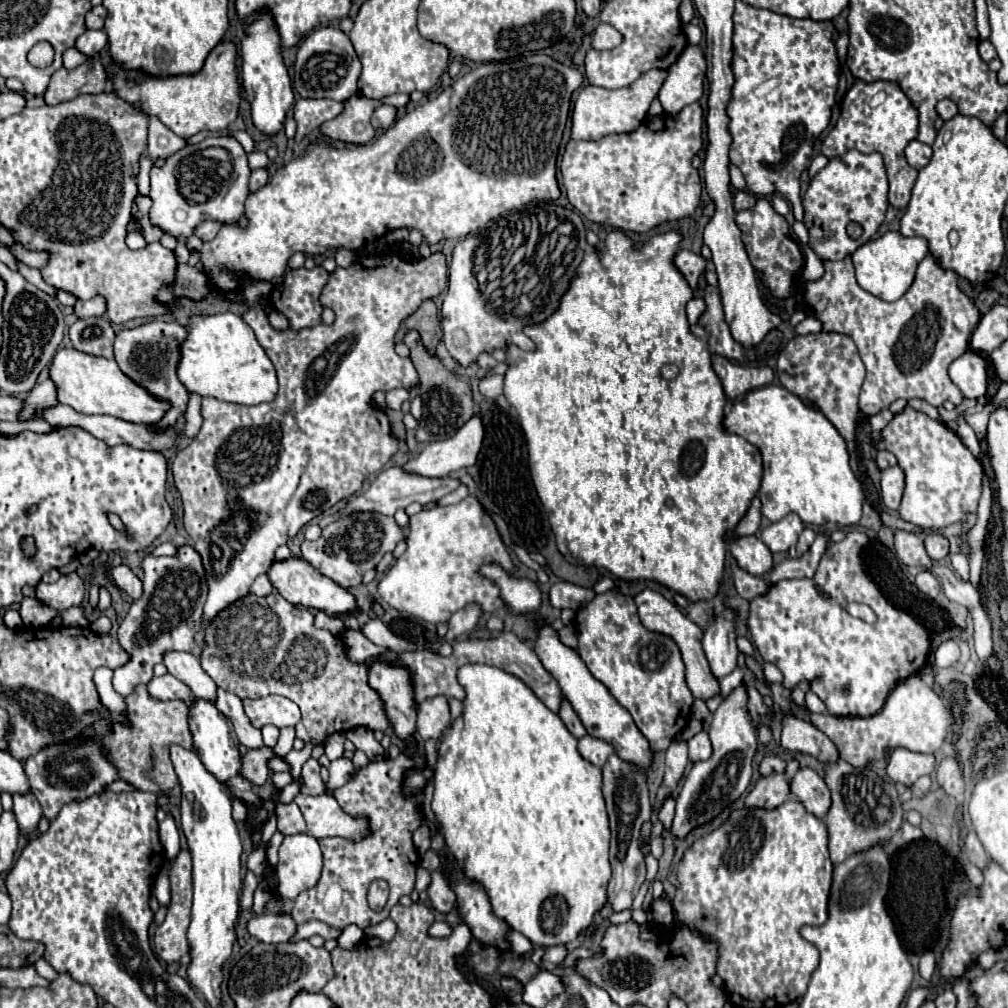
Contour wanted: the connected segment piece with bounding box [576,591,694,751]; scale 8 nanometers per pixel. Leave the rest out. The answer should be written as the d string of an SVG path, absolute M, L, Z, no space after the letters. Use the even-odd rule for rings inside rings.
M618 591L596 595L576 613L576 623L580 629L578 651L588 671L630 711L638 729L650 741L652 751L666 751L674 737L688 725L694 701L686 685L684 663L676 641L644 629L632 597Z

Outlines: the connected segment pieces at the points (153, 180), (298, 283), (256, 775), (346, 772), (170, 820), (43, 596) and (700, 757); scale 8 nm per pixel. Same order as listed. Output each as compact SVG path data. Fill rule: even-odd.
M208 137L198 145L188 145L168 157L162 167L152 167L150 171L150 193L152 207L148 211L152 227L176 239L188 239L194 235L202 221L236 223L244 215L244 201L248 193L250 167L246 161L246 151L232 137ZM220 147L228 151L226 161L206 159L202 153L206 149Z
M300 267L284 275L282 285L272 293L272 303L276 311L288 317L290 329L304 329L322 321L322 303L318 297L328 279L330 275L324 267Z
M270 747L248 751L242 755L242 775L252 781L252 785L262 785L268 779L268 757L272 757Z
M340 757L340 759L336 759L336 761L332 761L330 763L330 767L328 767L328 771L330 771L330 779L328 779L328 789L338 789L340 785L344 785L344 783L348 783L350 781L350 777L354 775L354 763L352 763L352 759L346 759L346 757Z
M168 813L166 819L158 823L158 827L160 827L160 843L166 851L166 857L174 859L180 851L180 833L178 833L178 827L174 823L174 817Z
M68 573L62 575L56 583L38 583L36 599L54 609L68 609L82 603L84 591L84 581L78 577L78 573Z
M700 731L698 735L694 735L688 741L688 759L692 763L710 759L710 755L712 755L712 745L710 745L710 739L708 739L708 733L706 731Z

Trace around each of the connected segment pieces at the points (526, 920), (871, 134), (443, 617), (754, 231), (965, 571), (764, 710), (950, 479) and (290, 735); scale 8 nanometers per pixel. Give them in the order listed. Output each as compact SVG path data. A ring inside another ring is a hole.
M464 665L458 669L458 683L464 687L466 697L462 701L464 709L462 715L452 723L444 739L440 741L438 749L444 749L444 753L438 755L438 761L434 765L434 799L432 799L432 811L442 827L444 841L448 845L448 851L452 857L456 857L456 863L468 877L474 881L480 881L486 889L488 895L492 897L492 909L496 909L496 915L504 921L514 931L520 931L526 935L534 945L558 945L558 943L568 943L578 937L582 929L586 929L592 923L592 917L596 911L606 903L606 885L610 877L610 863L608 863L608 843L610 843L610 829L608 829L608 815L606 815L606 805L602 797L602 769L588 763L582 759L578 753L578 739L570 735L562 719L552 713L536 695L534 691L516 675L506 673L498 667L490 665Z
M856 81L844 97L838 123L826 135L826 139L822 141L822 153L828 159L838 157L838 155L846 153L848 149L858 149L862 153L872 153L872 151L882 153L884 165L886 165L886 171L888 171L888 181L890 181L890 193L888 193L890 205L902 209L902 207L908 205L910 191L912 191L916 177L918 177L918 171L914 167L910 167L906 157L904 157L904 147L912 139L916 139L916 135L918 135L918 109L904 95L904 91L900 89L898 83ZM878 91L886 91L886 99L878 107L870 107L870 101Z
M468 495L456 505L436 505L410 517L408 549L382 575L378 593L394 609L434 625L446 623L452 613L464 609L468 603L478 603L484 613L494 613L500 607L500 597L496 597L496 585L476 573L480 561L500 561L504 569L514 571L492 517L476 497Z
M760 197L752 209L738 211L734 221L742 233L742 243L750 257L750 263L760 273L762 285L766 285L772 297L788 299L792 295L796 279L800 277L800 271L804 269L804 253L802 247L790 237L790 225L786 223L786 219L772 209L770 201Z
M950 554L951 564L954 571L964 580L969 579L969 562L968 558L962 554Z
M748 685L748 709L752 715L760 715L760 717L766 717L770 713L770 707L764 705L762 695L752 685Z
M906 407L882 431L882 441L876 447L892 451L906 473L906 489L898 509L900 519L922 529L942 529L962 521L968 509L978 507L982 465L944 423Z
M292 727L280 729L280 739L278 739L278 745L274 747L274 753L278 757L284 757L292 749L292 743L294 743L294 729Z

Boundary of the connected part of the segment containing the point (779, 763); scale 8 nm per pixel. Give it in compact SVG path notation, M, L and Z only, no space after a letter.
M766 755L760 763L760 773L782 773L786 769L786 761L776 755Z

